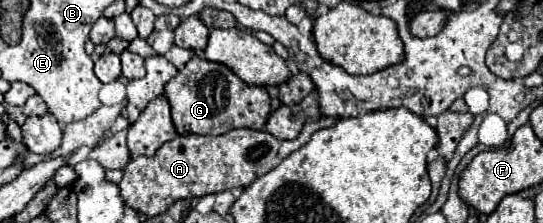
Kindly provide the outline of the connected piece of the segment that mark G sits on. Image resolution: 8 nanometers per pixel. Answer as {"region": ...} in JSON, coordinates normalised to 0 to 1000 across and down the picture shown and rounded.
{"region":[[[370,256],[352,274],[304,381],[304,435],[315,471],[315,534],[333,605],[411,605],[425,578],[484,578],[499,516],[499,444],[488,390],[448,372],[418,291]]]}

